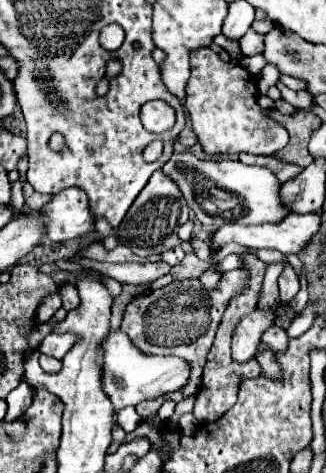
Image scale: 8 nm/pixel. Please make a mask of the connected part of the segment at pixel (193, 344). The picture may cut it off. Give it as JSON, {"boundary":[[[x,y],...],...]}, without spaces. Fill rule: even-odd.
{"boundary":[[[230,270],[224,272],[220,278],[220,284],[214,292],[206,292],[202,290],[202,286],[198,286],[198,280],[184,280],[184,282],[174,282],[162,290],[152,290],[148,294],[136,296],[124,312],[124,320],[120,330],[128,334],[128,338],[132,340],[132,344],[144,352],[146,356],[180,356],[184,360],[188,360],[190,366],[190,380],[178,392],[171,392],[156,398],[156,400],[144,400],[136,406],[136,412],[140,414],[140,418],[146,418],[150,414],[154,414],[162,402],[172,399],[178,403],[182,398],[190,396],[190,394],[198,393],[201,386],[204,362],[206,362],[206,354],[210,350],[214,332],[220,324],[220,318],[224,314],[224,306],[230,304],[230,300],[238,294],[242,294],[242,290],[246,290],[248,284],[248,270]],[[178,288],[190,288],[190,290],[200,290],[200,296],[180,296],[180,294],[168,294],[168,290],[178,290]]]}

